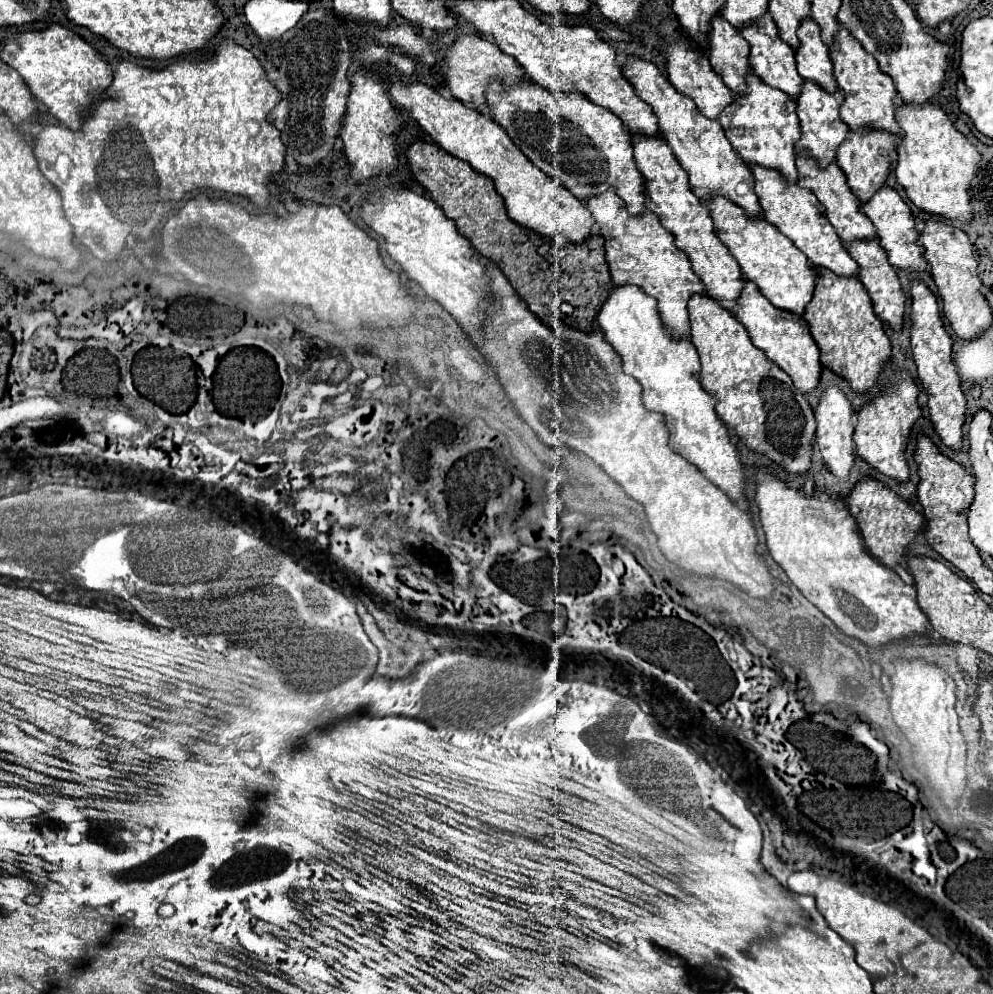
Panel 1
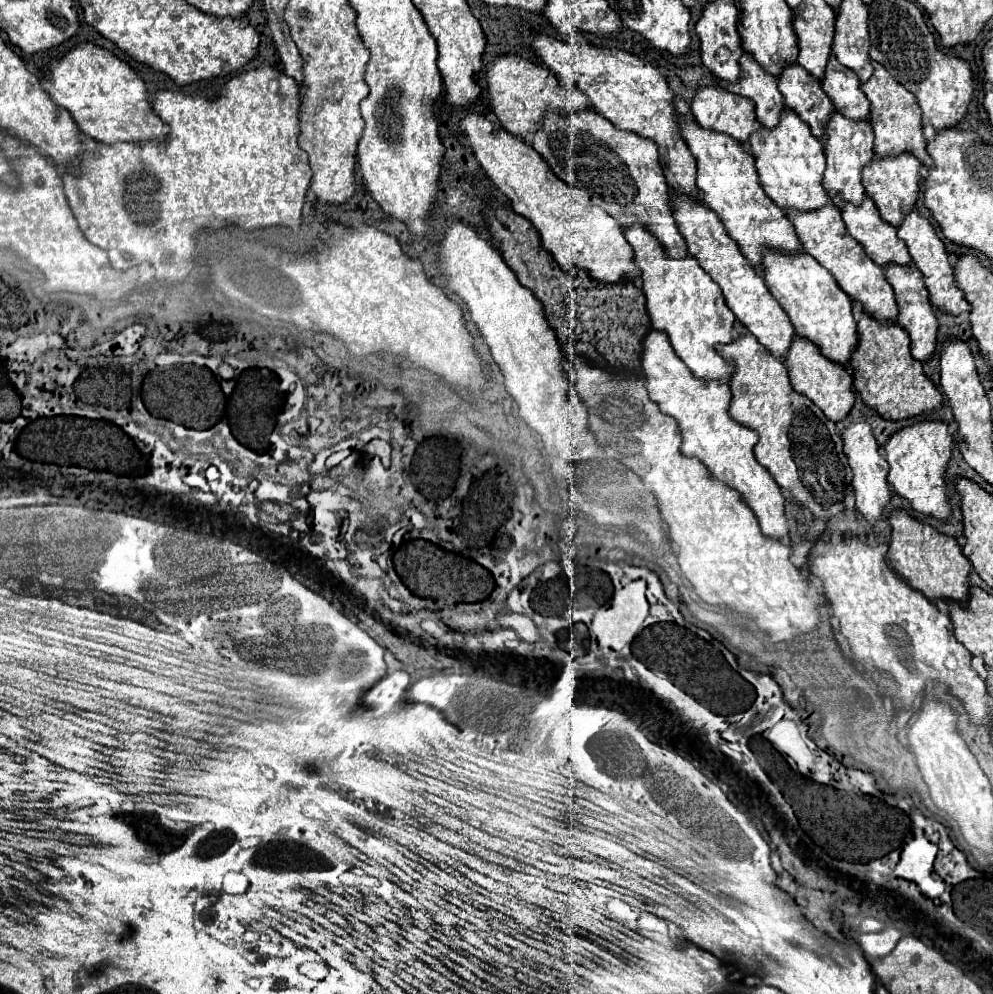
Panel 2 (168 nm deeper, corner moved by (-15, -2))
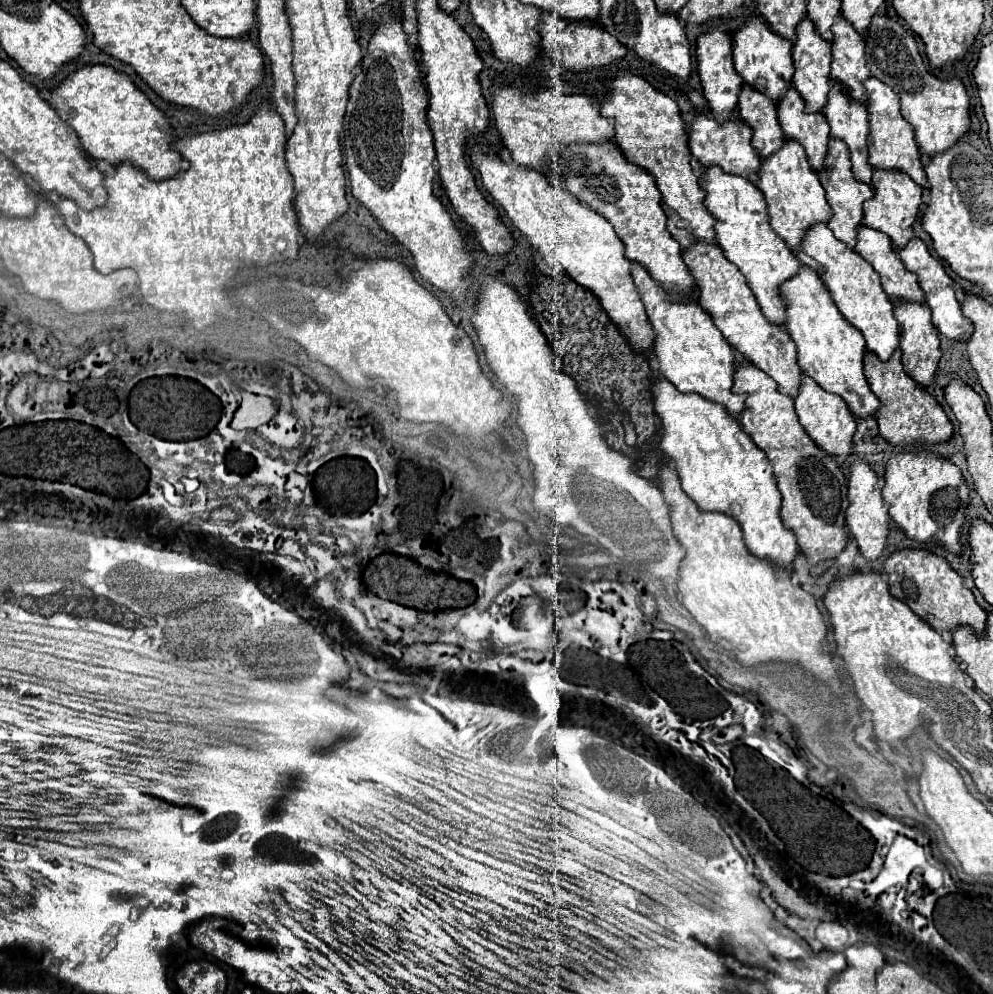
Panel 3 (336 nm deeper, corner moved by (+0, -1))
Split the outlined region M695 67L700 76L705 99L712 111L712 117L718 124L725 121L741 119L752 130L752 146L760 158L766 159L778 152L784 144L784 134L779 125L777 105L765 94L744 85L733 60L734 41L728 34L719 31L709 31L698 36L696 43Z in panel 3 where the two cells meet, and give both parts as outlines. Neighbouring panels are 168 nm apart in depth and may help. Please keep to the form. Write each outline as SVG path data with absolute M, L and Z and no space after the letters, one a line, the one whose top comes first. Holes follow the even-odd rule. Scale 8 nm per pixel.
M709 31L698 36L696 47L695 67L701 79L705 99L707 99L708 106L712 111L711 116L715 118L718 124L739 119L737 104L739 93L744 86L744 80L735 70L732 37L723 32Z
M744 85L739 93L737 107L739 119L752 130L752 146L760 158L766 159L778 152L784 144L784 134L774 100Z

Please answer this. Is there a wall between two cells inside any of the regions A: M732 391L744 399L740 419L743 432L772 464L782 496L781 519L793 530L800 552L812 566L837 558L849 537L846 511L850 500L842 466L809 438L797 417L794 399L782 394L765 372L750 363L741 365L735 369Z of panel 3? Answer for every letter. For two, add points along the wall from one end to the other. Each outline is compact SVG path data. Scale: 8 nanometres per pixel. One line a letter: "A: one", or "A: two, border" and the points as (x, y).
A: one

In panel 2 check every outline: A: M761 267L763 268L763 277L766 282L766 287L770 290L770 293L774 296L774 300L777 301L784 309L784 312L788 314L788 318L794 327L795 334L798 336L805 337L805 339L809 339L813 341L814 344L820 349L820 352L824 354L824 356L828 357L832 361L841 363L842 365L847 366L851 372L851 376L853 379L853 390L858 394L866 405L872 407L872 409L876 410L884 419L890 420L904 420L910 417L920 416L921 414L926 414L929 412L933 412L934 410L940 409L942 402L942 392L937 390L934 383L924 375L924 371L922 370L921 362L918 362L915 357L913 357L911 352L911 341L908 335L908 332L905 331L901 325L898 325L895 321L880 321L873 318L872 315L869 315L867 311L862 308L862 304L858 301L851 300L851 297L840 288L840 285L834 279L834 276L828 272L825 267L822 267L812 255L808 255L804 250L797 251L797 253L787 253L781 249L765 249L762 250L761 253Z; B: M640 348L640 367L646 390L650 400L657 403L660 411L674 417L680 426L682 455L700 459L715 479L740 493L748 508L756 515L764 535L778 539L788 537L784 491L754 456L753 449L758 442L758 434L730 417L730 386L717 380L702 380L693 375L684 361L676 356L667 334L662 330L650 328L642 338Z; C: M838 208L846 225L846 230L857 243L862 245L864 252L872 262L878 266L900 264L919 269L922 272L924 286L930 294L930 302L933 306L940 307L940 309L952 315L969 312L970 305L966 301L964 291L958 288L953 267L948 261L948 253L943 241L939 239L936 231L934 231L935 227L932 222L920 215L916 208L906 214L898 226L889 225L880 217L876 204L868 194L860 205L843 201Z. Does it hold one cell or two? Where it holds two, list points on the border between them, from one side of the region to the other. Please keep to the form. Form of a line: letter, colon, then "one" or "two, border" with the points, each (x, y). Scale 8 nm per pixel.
A: two, border (852, 300), (852, 317), (856, 321), (856, 344), (848, 357), (847, 365)
B: one
C: two, border (897, 226), (896, 235), (907, 248), (913, 265)

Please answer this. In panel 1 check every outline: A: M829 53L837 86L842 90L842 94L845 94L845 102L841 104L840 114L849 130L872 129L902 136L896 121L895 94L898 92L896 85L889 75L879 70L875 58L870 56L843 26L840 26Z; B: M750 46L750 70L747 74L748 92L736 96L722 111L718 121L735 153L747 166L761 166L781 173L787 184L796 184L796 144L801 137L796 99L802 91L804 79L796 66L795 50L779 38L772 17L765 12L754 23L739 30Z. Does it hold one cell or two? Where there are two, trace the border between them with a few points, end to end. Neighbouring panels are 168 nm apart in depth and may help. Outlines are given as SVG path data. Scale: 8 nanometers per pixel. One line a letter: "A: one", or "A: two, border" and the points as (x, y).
A: one
B: two, border (751, 70), (767, 84), (778, 88), (795, 100)

